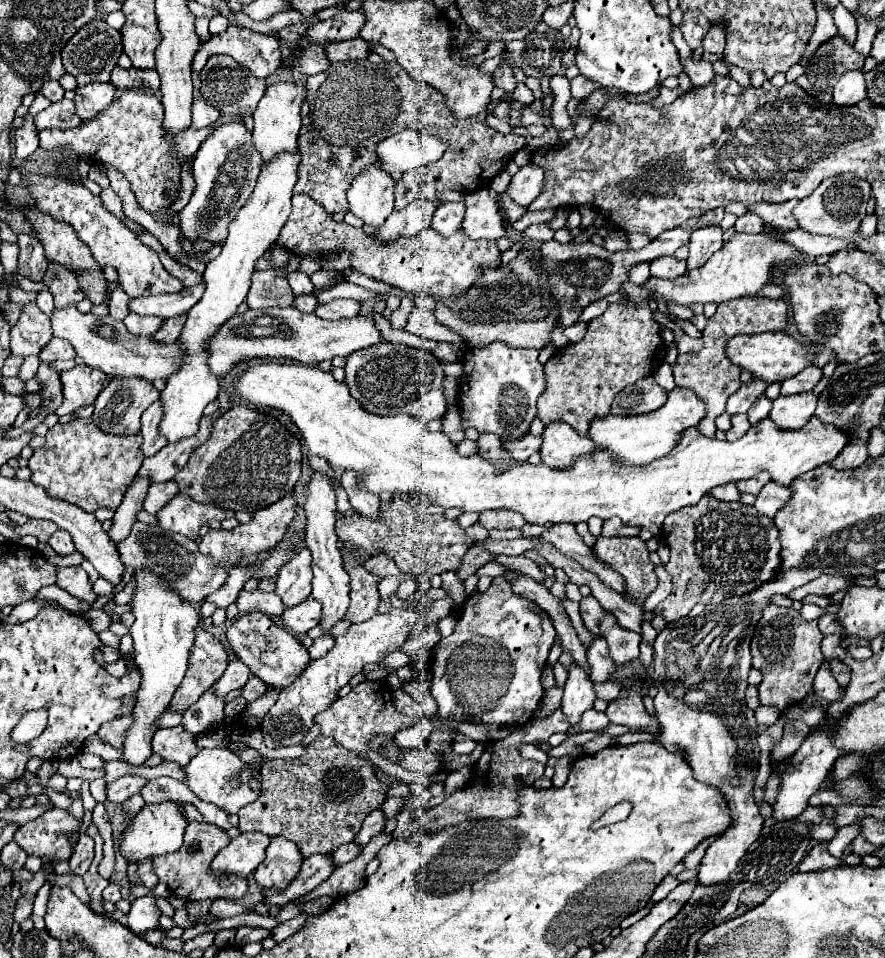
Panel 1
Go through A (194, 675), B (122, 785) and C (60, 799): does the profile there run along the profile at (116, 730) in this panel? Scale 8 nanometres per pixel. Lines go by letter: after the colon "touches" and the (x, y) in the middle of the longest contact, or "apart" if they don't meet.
A: apart
B: apart
C: apart

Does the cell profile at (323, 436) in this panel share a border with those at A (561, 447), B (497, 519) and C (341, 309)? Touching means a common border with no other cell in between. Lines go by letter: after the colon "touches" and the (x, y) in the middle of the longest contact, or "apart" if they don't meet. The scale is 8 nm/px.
A: touches (570, 465)
B: touches (506, 509)
C: apart

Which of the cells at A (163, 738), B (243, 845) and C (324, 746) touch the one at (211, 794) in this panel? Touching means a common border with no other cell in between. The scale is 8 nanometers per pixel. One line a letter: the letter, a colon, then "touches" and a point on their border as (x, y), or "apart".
A: touches (192, 757)
B: apart
C: touches (252, 802)

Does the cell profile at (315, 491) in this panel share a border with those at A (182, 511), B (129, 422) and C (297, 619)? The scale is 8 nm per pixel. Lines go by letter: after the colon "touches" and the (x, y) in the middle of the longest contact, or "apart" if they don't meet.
A: apart
B: apart
C: touches (321, 607)

